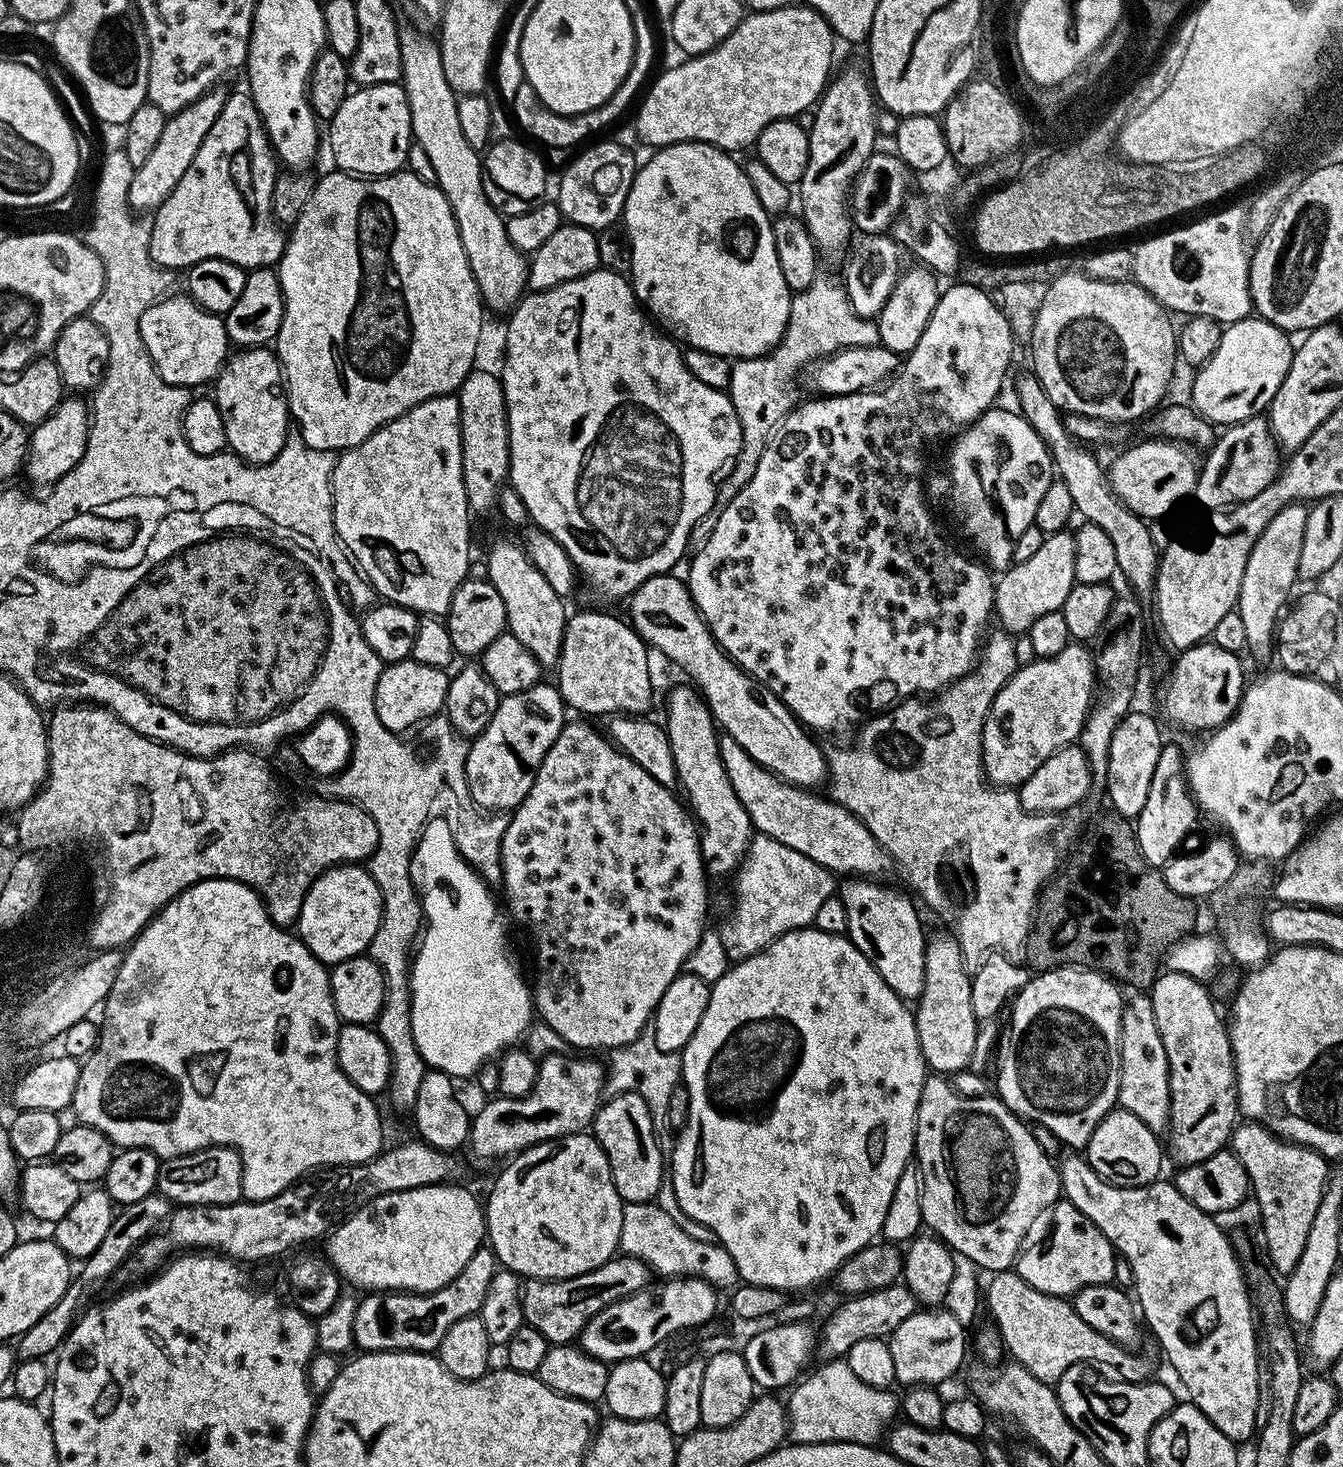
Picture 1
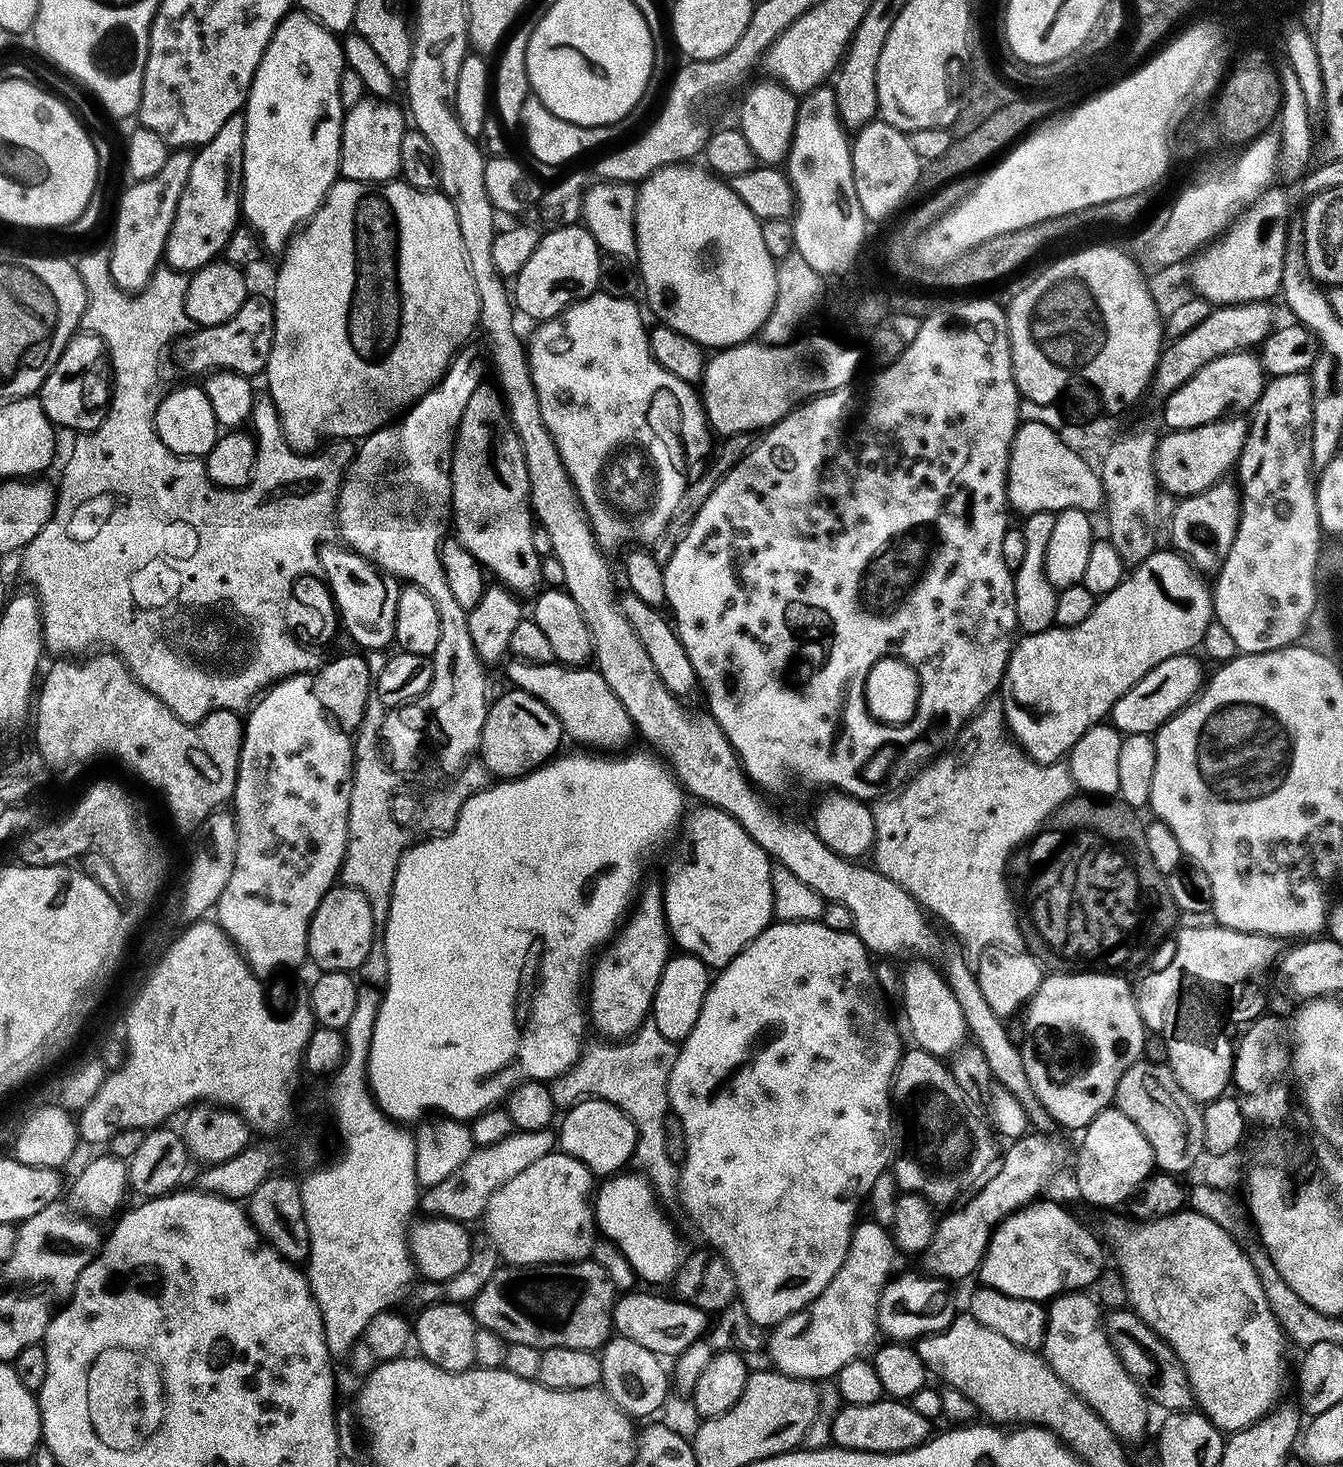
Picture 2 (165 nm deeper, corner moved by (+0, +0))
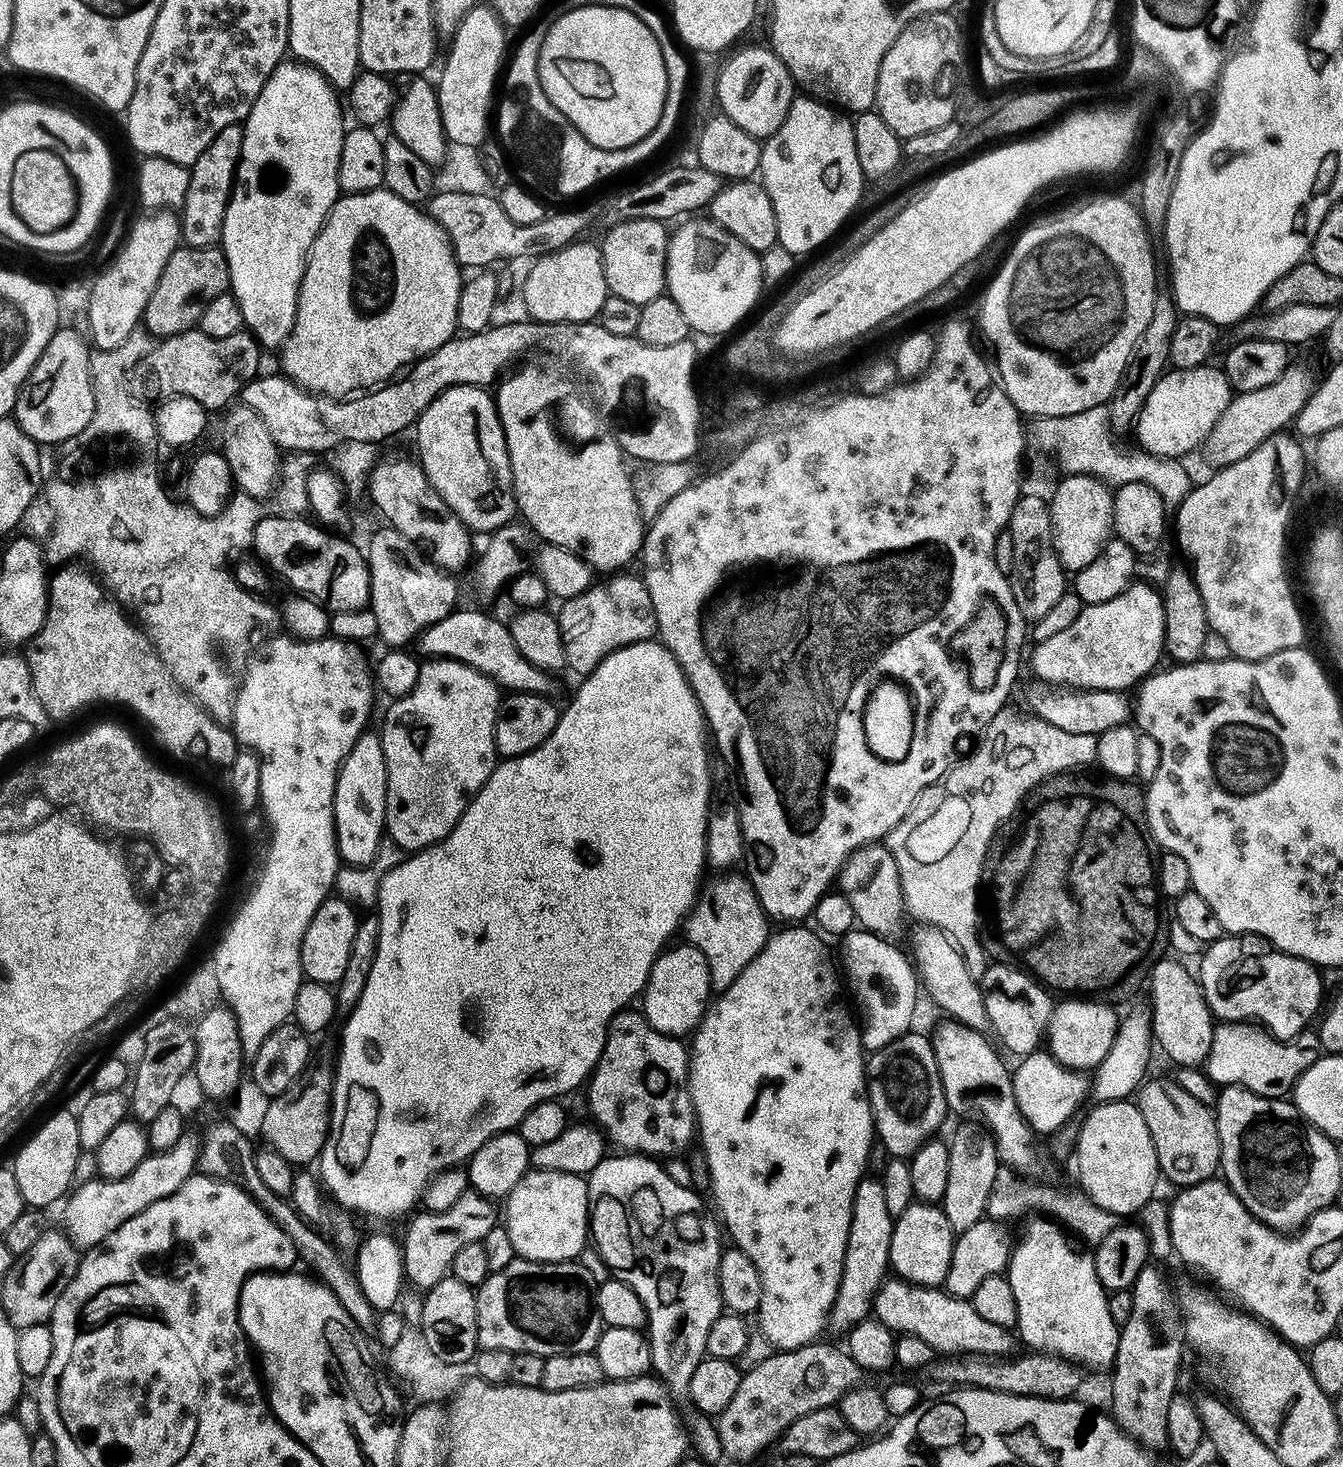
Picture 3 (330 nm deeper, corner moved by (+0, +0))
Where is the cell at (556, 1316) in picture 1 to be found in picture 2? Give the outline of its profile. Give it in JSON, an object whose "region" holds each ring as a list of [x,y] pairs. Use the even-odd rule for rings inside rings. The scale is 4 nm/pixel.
{"region":[[[592,1258],[562,1264],[504,1266],[471,1301],[470,1311],[481,1329],[493,1328],[508,1344],[538,1349],[570,1346],[570,1350],[603,1349],[613,1331],[612,1312],[618,1288],[607,1270]]]}

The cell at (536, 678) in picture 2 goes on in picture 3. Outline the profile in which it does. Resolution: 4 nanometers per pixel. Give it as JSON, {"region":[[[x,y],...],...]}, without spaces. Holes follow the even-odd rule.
{"region":[[[462,608],[442,618],[442,622],[428,628],[418,638],[418,645],[425,652],[425,657],[460,660],[466,666],[481,672],[483,676],[490,677],[497,686],[509,693],[551,693],[553,677],[542,671],[537,664],[531,664],[518,650],[518,646],[514,646],[514,638],[505,621],[495,620],[494,617],[487,616],[484,612],[475,612],[472,608]]]}

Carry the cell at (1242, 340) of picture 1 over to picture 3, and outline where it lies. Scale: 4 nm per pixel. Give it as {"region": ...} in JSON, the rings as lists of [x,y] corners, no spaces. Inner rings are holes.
{"region":[[[1212,367],[1177,368],[1164,372],[1134,422],[1141,449],[1155,456],[1184,458],[1187,452],[1207,441],[1234,395],[1227,373]]]}

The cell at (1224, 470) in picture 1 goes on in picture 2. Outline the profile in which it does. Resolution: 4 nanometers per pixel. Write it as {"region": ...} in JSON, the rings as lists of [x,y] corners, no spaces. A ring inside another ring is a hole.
{"region":[[[1225,478],[1193,496],[1177,501],[1170,518],[1170,538],[1173,549],[1201,573],[1219,573],[1240,525],[1241,491],[1231,479]]]}

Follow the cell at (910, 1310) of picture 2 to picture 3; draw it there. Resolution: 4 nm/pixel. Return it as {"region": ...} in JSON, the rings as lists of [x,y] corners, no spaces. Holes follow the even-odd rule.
{"region":[[[913,1202],[909,1208],[895,1217],[890,1238],[891,1271],[901,1280],[917,1284],[920,1288],[940,1288],[950,1270],[952,1251],[957,1233],[951,1228],[943,1207],[936,1204]]]}

